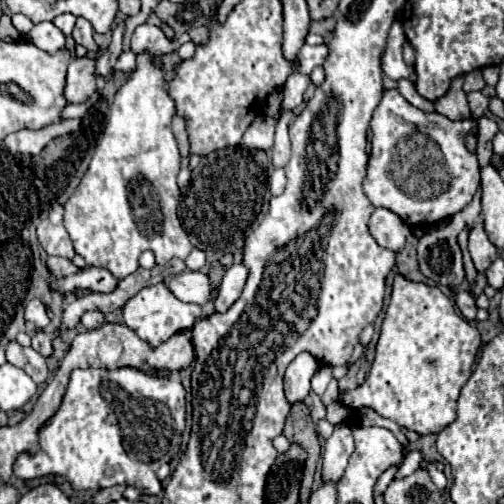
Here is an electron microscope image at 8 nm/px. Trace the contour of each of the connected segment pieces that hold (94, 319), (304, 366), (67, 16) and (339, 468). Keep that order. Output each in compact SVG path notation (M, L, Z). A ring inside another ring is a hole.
M88 311L88 313L84 313L80 323L86 329L98 329L98 327L102 327L106 323L106 319L104 319L104 313L100 313L100 311Z
M300 353L286 369L284 375L284 391L286 391L286 399L290 403L296 401L304 401L310 393L310 379L312 375L318 371L320 363L316 361L316 357L312 353Z
M62 13L54 19L54 25L60 27L64 31L64 35L70 35L72 29L74 29L74 23L76 23L76 17L72 13Z
M346 423L336 425L334 433L326 439L326 447L322 455L322 481L338 483L348 465L352 451L354 451L352 429Z

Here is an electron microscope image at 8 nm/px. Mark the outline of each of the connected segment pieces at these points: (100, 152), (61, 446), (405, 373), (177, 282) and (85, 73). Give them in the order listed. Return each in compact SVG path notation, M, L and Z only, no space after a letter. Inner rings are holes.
M146 53L138 55L138 65L132 71L132 77L120 87L114 103L110 105L112 119L104 129L102 141L96 147L92 163L82 177L76 191L66 201L64 227L74 243L74 251L86 259L88 265L108 269L116 279L128 277L138 269L138 257L144 251L152 251L156 255L158 265L166 265L172 257L186 259L192 251L192 243L186 237L180 219L176 215L180 189L176 185L176 175L180 171L180 153L172 133L172 117L174 117L174 101L164 89L164 73L160 65L154 63Z
M124 367L124 369L74 369L70 375L70 383L64 395L64 401L60 405L60 409L56 411L56 415L38 431L38 441L40 441L40 449L30 455L30 453L20 453L14 461L14 475L20 479L34 479L34 477L44 477L44 475L60 475L64 477L74 491L86 491L86 489L104 489L104 487L112 487L112 485L132 485L144 491L144 495L158 495L162 491L162 483L156 477L156 471L162 463L170 463L178 453L180 453L180 441L182 441L182 433L184 433L184 425L186 425L186 391L182 387L182 383L178 379L162 379L162 377L154 377L148 373L142 373L138 369L132 367ZM112 469L112 475L106 475L106 471Z
M396 275L368 379L358 389L344 391L340 395L340 403L352 409L372 407L380 417L392 419L400 427L416 431L420 435L440 433L456 419L456 401L460 389L472 375L478 347L480 347L478 329L472 327L464 317L456 315L454 303L438 287L430 287L426 283L414 283L408 281L404 275Z
M186 269L186 271L170 277L166 281L166 285L184 303L204 305L206 301L210 301L210 295L212 295L212 287L210 287L208 275L204 275L200 271Z
M76 57L70 63L64 89L68 103L82 103L98 89L98 79L94 69L96 69L94 57Z

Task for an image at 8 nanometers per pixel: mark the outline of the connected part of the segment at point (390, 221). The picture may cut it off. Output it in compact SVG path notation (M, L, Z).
M378 207L370 217L370 233L380 247L404 247L410 227L392 211Z

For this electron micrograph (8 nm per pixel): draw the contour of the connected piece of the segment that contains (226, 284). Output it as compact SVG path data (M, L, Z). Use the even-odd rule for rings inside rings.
M234 263L232 267L226 269L218 295L214 299L214 307L218 313L224 313L226 309L230 309L230 305L234 305L234 301L240 297L244 289L246 277L248 277L248 269L242 263Z

